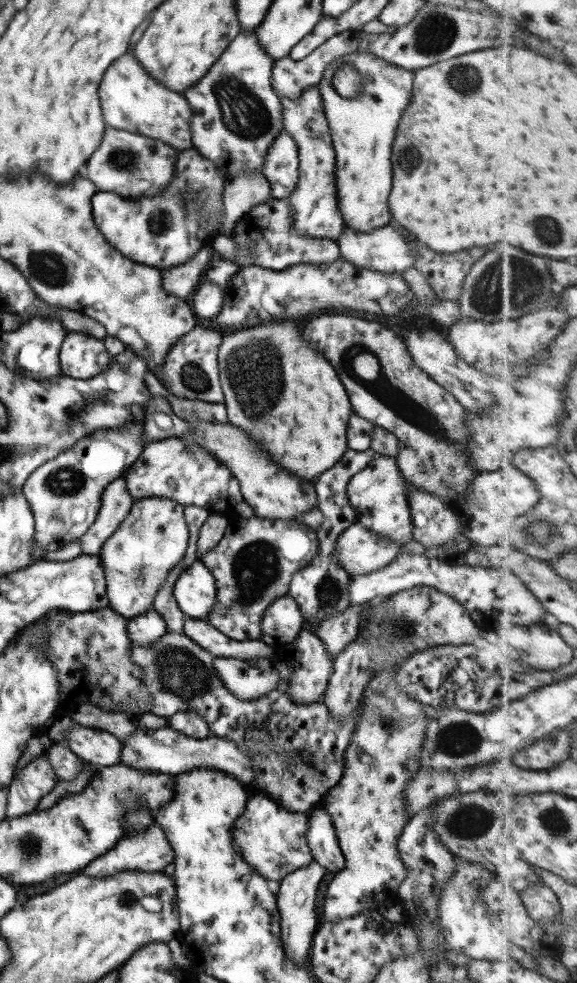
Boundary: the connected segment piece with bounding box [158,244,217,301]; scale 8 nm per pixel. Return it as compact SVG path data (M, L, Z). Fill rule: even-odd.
M203 245L189 260L169 268L158 269L160 288L171 296L188 301L197 284L203 279L203 272L216 257L211 245Z

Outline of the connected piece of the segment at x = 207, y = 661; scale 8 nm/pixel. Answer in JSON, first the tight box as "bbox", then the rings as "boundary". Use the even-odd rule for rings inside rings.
{"bbox":[128,632,362,813],"boundary":[[[165,632],[146,646],[130,642],[128,653],[129,660],[143,669],[141,686],[145,686],[152,702],[149,713],[170,717],[177,711],[194,710],[206,720],[212,736],[230,740],[239,746],[245,743],[254,771],[261,774],[261,782],[255,788],[263,788],[259,790],[260,794],[286,811],[305,813],[324,797],[324,789],[330,789],[341,778],[344,754],[349,748],[349,735],[362,711],[361,697],[356,711],[346,720],[333,720],[322,703],[322,698],[312,704],[293,704],[285,693],[289,686],[291,666],[279,653],[273,664],[278,670],[280,683],[267,695],[247,703],[233,697],[223,687],[212,667],[213,655],[197,646],[183,632]],[[305,750],[313,758],[311,767],[303,761]],[[287,751],[293,751],[295,756],[301,756],[303,760],[290,764]]]}

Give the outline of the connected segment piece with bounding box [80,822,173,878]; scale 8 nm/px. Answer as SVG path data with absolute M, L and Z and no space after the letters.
M152 822L145 830L123 836L113 845L111 850L88 862L80 872L93 878L102 878L103 876L117 874L122 870L133 870L135 868L145 872L163 871L171 867L172 860L173 853L165 835L158 824Z

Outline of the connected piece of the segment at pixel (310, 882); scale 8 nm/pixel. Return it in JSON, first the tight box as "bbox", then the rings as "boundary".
{"bbox":[276,862,326,963],"boundary":[[[315,862],[307,866],[295,869],[293,872],[286,874],[277,882],[276,906],[279,914],[279,927],[281,928],[281,943],[283,953],[287,959],[293,963],[307,962],[311,938],[319,926],[317,916],[315,916],[315,897],[319,880],[326,870]]]}

